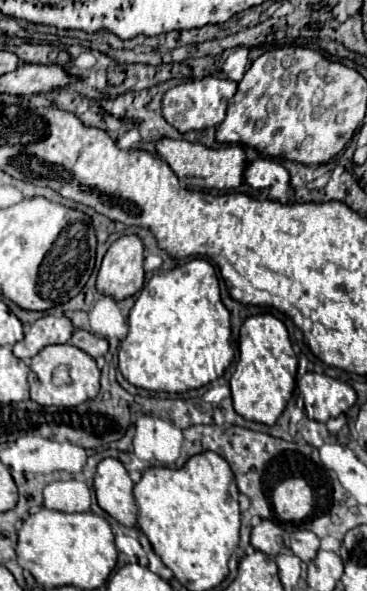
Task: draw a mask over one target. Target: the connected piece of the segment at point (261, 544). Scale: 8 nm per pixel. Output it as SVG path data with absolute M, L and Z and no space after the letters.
M260 521L250 535L250 545L270 557L276 557L282 549L282 527L276 521Z

